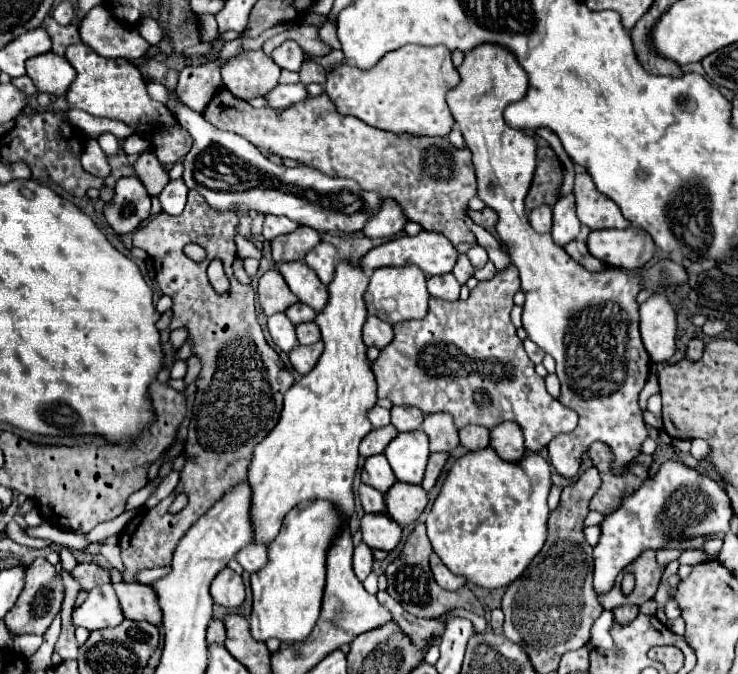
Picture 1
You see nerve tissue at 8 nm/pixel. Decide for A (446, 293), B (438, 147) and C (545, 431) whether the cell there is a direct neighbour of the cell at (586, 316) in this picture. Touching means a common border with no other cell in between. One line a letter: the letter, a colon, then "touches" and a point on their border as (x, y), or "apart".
A: apart
B: touches (473, 168)
C: touches (566, 432)

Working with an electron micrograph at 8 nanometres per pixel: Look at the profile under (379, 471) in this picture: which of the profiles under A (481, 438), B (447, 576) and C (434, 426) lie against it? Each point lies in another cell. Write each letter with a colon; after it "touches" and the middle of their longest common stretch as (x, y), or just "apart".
A: apart
B: apart
C: apart

